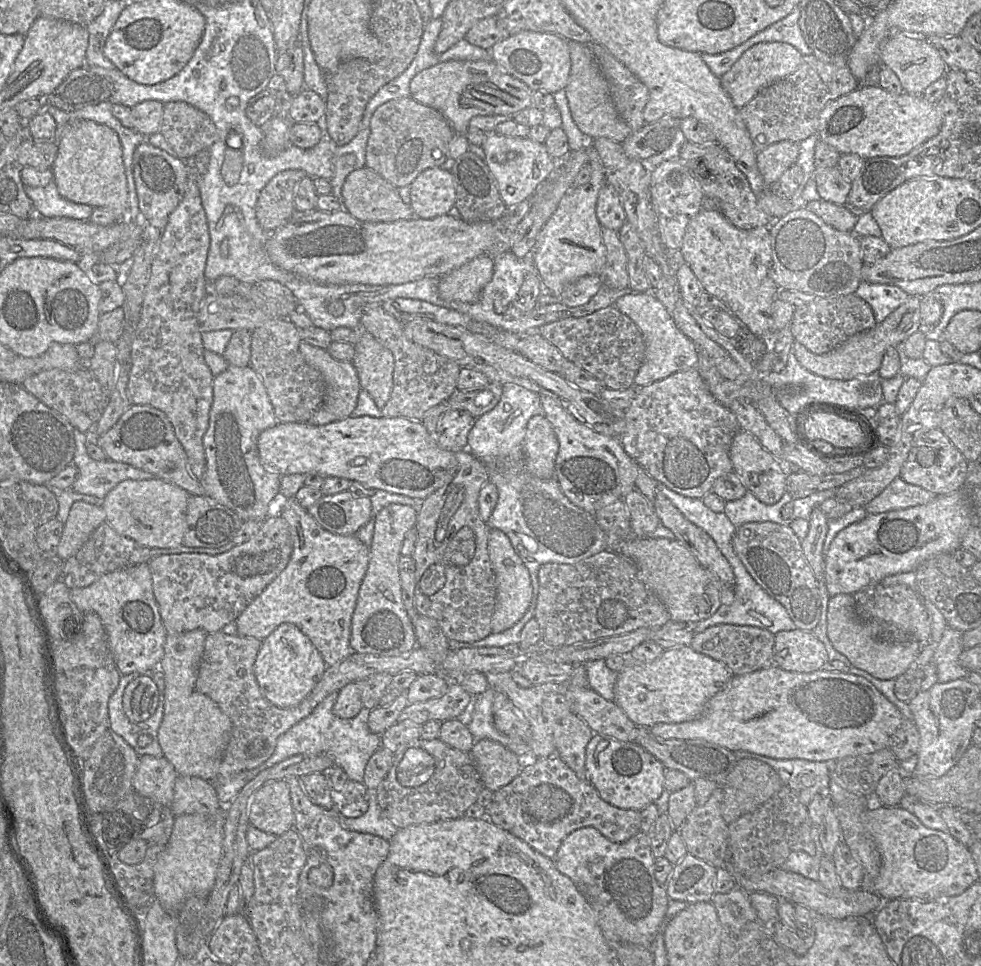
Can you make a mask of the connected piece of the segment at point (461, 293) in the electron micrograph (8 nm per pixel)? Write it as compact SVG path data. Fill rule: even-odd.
M488 255L479 256L466 265L440 277L439 296L447 302L477 302L493 274L493 259Z

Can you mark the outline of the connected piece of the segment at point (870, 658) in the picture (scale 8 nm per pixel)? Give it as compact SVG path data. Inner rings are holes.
M839 594L829 599L827 633L833 647L847 657L852 667L880 680L896 680L920 654L923 645L913 640L879 639L876 627L877 623L867 623L856 616L854 595Z

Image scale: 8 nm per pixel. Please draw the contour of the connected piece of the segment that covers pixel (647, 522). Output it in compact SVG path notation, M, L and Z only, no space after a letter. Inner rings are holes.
M636 488L625 496L624 502L630 514L633 538L650 538L661 524L653 505Z

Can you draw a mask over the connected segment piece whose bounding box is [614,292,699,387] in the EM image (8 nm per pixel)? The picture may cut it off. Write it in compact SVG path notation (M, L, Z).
M653 293L623 295L617 299L614 306L637 325L646 346L644 362L634 378L633 387L652 384L679 371L697 369L698 348L678 329L672 316Z

